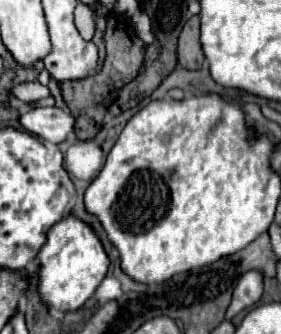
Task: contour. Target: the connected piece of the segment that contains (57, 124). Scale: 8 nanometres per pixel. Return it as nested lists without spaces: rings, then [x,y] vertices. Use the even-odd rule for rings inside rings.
[[[38,107],[20,117],[20,125],[50,143],[62,143],[70,133],[74,133],[76,119],[70,111],[60,107]]]

